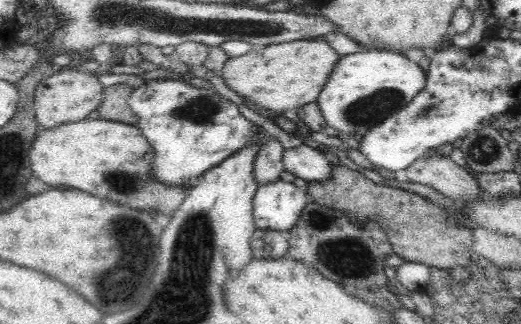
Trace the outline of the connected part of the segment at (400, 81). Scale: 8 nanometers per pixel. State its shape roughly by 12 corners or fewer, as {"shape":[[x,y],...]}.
{"shape":[[405,55],[338,58],[315,103],[362,138],[423,88]]}

